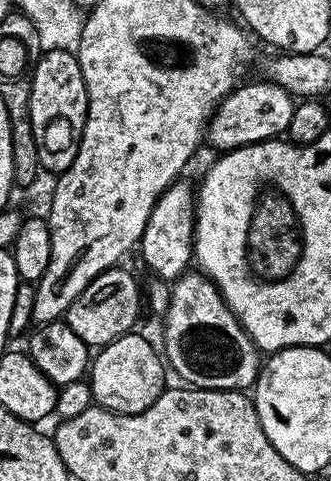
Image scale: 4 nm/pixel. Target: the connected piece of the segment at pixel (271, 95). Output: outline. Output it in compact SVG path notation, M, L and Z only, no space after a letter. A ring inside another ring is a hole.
M258 79L252 85L240 84L216 107L211 120L207 122L206 140L211 141L215 151L236 149L258 141L270 141L286 134L289 119L293 119L297 101L281 86L266 79ZM243 85L243 86L242 86Z

